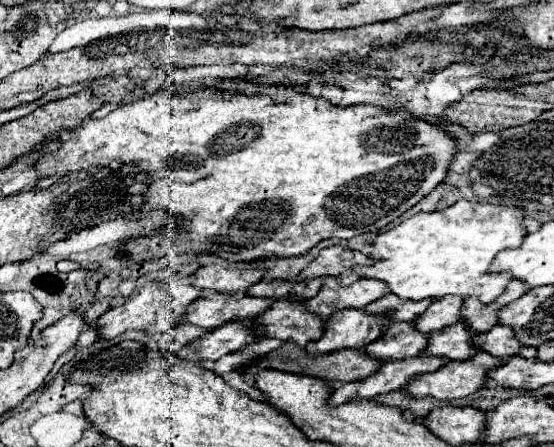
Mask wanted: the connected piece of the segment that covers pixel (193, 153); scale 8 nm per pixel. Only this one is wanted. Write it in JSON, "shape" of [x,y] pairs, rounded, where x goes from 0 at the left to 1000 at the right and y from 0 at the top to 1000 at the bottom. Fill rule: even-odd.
{"shape":[[[381,206],[374,215],[312,215],[305,219],[301,210],[273,210],[265,219],[255,219],[233,237],[215,237],[208,251],[200,251],[197,260],[182,264],[182,268],[153,268],[139,291],[132,291],[128,309],[121,318],[114,318],[103,336],[78,345],[67,367],[63,380],[70,389],[70,398],[92,398],[92,394],[125,394],[132,385],[146,385],[146,380],[161,380],[164,371],[179,376],[179,371],[197,371],[200,358],[211,358],[218,367],[244,367],[255,376],[258,389],[269,394],[265,403],[265,425],[262,425],[262,452],[251,470],[236,474],[236,488],[258,479],[262,470],[298,470],[305,474],[316,492],[301,497],[301,506],[283,519],[283,523],[269,523],[269,528],[247,528],[247,532],[233,532],[226,546],[218,546],[218,573],[229,573],[236,586],[258,591],[265,582],[283,582],[294,573],[319,573],[319,568],[334,568],[345,564],[345,555],[363,555],[363,541],[374,537],[468,537],[468,541],[482,541],[482,546],[500,546],[500,577],[525,577],[536,568],[554,568],[554,559],[561,559],[569,546],[576,546],[579,537],[590,532],[637,532],[659,519],[681,519],[684,510],[699,506],[702,497],[709,497],[713,488],[720,488],[731,470],[738,470],[745,456],[753,456],[767,434],[774,434],[789,412],[796,412],[796,403],[807,389],[807,376],[818,358],[821,345],[821,313],[800,295],[796,286],[785,286],[764,268],[745,264],[735,251],[699,251],[691,242],[681,237],[634,237],[634,242],[612,242],[594,233],[583,219],[565,219],[558,210],[532,210],[529,224],[522,228],[493,228],[493,219],[486,215],[453,215],[442,219],[439,210],[424,210],[424,215],[410,215],[403,206]]]}

